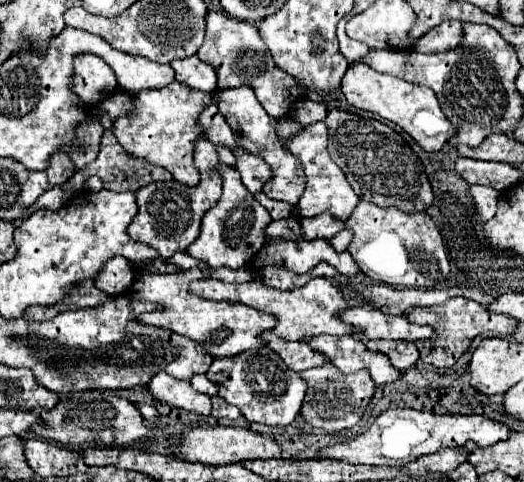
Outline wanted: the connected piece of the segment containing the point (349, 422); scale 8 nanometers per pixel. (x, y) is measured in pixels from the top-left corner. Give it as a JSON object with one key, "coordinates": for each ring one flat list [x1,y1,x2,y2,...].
{"coordinates":[[327,362,325,366,319,366,319,368,309,368,309,370,301,372,301,378,307,380,307,384,309,384,303,406,301,406,301,416,313,428,325,430,329,434,355,426,361,420,361,416,365,414,365,408,377,388,375,382,371,380,369,372,359,370,355,374,343,374,331,362]]}

